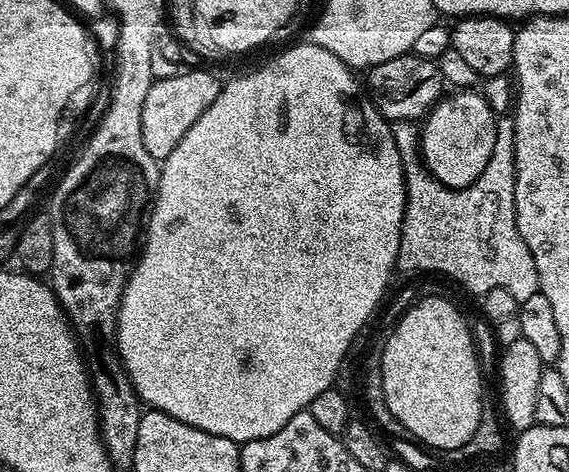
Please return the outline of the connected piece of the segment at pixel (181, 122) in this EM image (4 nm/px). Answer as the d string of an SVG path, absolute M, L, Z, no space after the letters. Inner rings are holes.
M185 68L178 75L173 77L157 77L152 82L150 91L146 91L146 103L142 103L142 143L146 143L146 151L156 162L163 162L174 147L194 127L198 115L218 99L222 88L221 78L214 74L207 73L204 69Z

